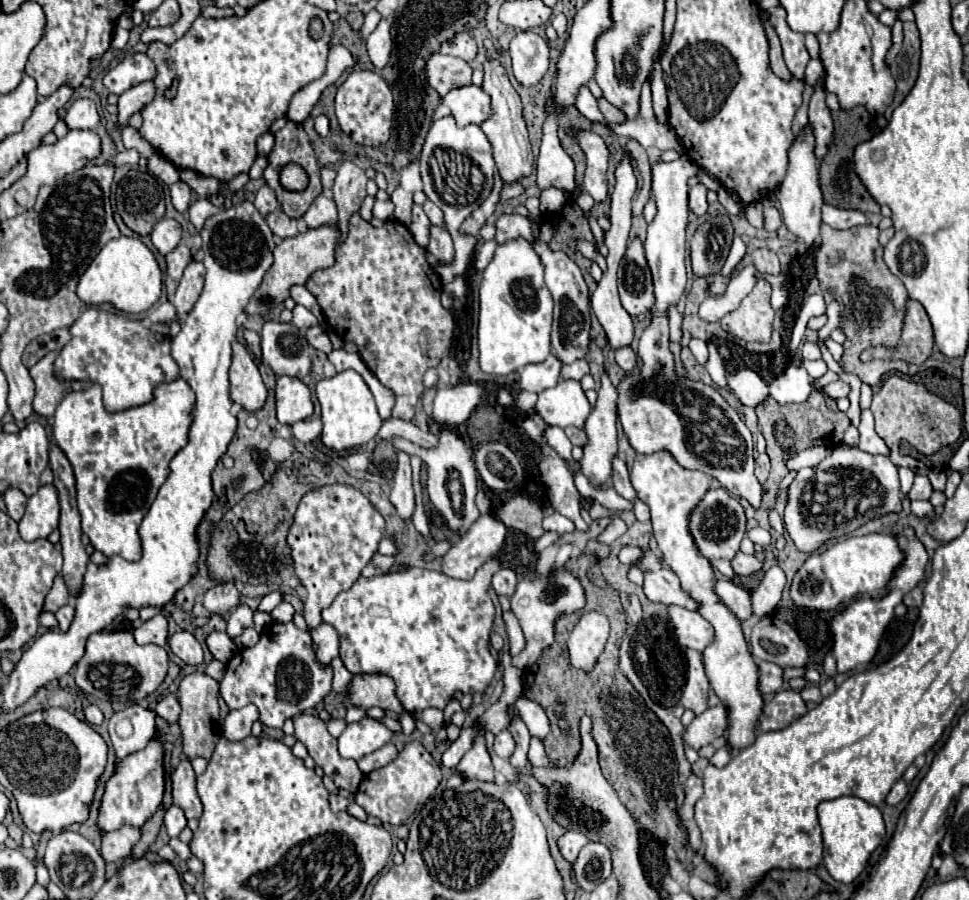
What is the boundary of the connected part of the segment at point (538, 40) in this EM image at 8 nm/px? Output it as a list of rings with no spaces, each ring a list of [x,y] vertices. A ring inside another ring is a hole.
[[[533,30],[515,34],[509,46],[509,56],[513,60],[513,74],[523,86],[537,84],[549,68],[549,46],[545,38]]]

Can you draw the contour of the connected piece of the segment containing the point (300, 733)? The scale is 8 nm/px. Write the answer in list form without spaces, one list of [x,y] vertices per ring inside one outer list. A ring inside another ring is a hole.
[[[299,714],[293,718],[295,722],[295,738],[305,744],[309,756],[323,768],[333,782],[349,792],[357,792],[359,782],[363,780],[363,772],[355,760],[345,760],[337,752],[337,740],[327,732],[325,722],[315,714]]]

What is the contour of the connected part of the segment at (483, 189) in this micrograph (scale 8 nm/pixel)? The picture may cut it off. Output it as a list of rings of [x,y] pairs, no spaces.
[[[445,116],[433,122],[427,134],[421,152],[421,176],[423,176],[427,198],[445,212],[447,230],[453,236],[453,240],[459,244],[459,248],[463,248],[457,252],[471,254],[471,250],[465,250],[467,244],[471,244],[471,240],[459,236],[459,226],[491,194],[491,184],[495,178],[495,158],[493,158],[491,142],[487,140],[487,136],[479,126],[459,128],[453,116]]]

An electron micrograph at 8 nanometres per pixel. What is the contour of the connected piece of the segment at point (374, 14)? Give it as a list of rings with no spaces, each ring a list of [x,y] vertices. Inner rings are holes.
[[[371,10],[371,12],[365,16],[365,24],[363,24],[363,28],[357,32],[357,36],[359,36],[361,40],[365,40],[365,38],[375,30],[375,26],[379,24],[379,20],[381,20],[379,12],[377,12],[377,10]]]

